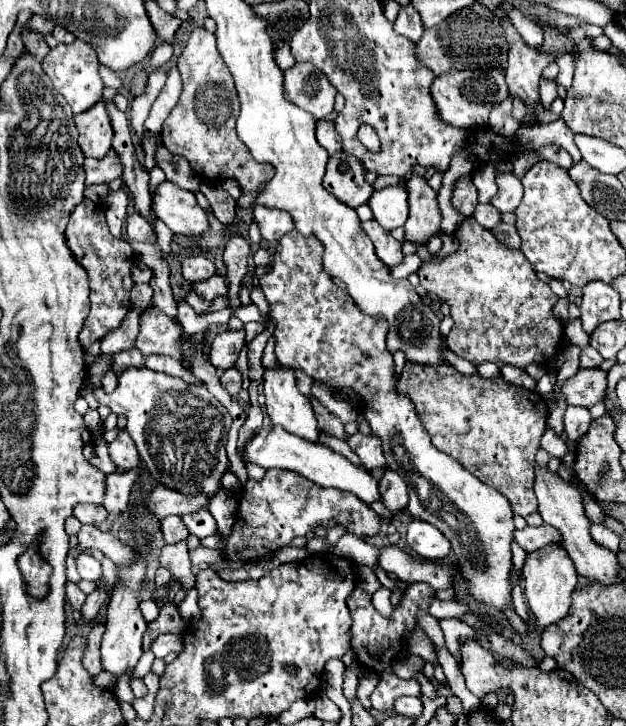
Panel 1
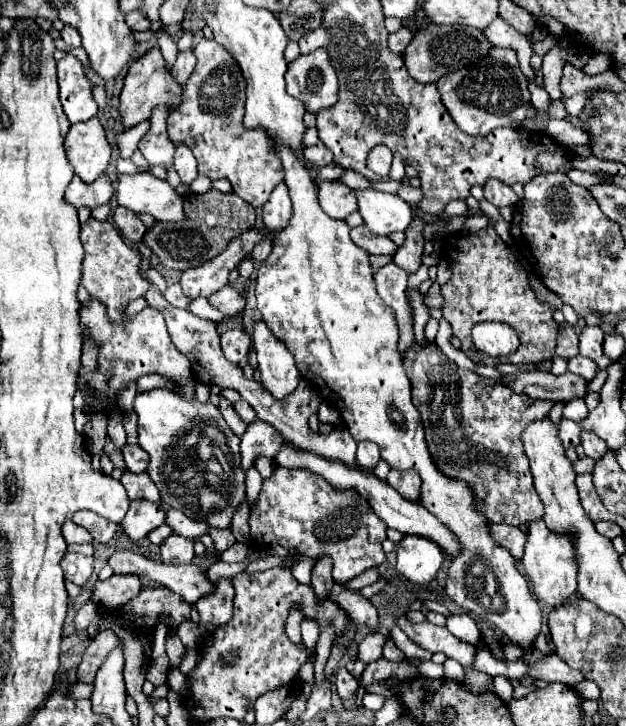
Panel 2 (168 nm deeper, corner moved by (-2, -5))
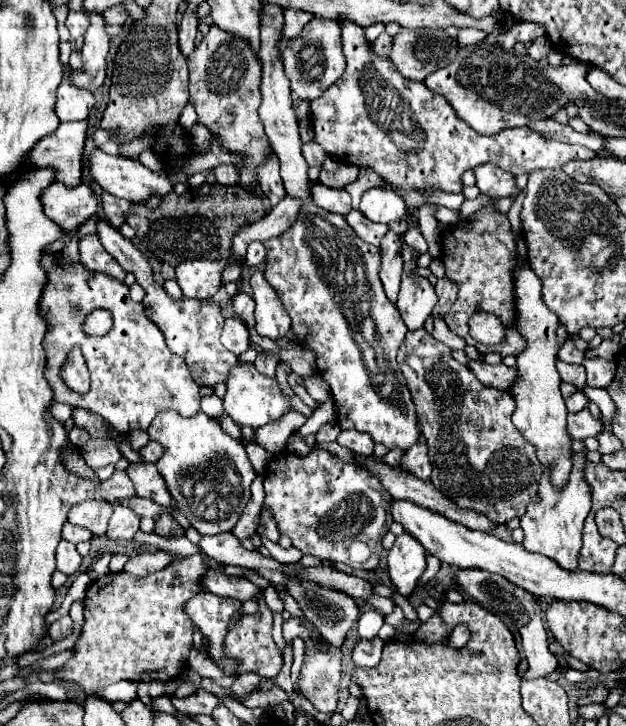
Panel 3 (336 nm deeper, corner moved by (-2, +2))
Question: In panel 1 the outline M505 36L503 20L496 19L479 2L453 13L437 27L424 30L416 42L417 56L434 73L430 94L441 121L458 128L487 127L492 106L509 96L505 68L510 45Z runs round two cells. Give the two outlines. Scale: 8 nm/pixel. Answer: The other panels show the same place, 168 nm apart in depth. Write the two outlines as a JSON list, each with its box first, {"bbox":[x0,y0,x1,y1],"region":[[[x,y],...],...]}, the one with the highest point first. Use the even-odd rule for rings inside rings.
[{"bbox":[416,2,510,76],"region":[[[475,2],[453,13],[437,27],[424,30],[420,41],[416,42],[417,56],[426,68],[430,68],[434,76],[452,70],[505,70],[510,54],[510,45],[507,44],[505,36],[503,20],[496,19],[496,16],[487,12],[479,2]]]},{"bbox":[430,69,509,128],"region":[[[490,69],[477,71],[457,71],[435,76],[430,94],[434,100],[434,107],[438,118],[449,125],[467,128],[473,125],[487,127],[489,113],[493,105],[505,102],[509,96],[505,82],[505,70]]]}]

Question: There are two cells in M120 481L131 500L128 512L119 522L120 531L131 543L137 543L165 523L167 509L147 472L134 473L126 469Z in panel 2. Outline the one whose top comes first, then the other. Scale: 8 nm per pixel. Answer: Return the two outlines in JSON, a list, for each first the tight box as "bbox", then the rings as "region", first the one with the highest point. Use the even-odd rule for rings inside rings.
[{"bbox":[120,470,161,503],"region":[[[124,470],[122,478],[120,478],[128,499],[131,501],[149,501],[161,503],[161,496],[157,486],[155,486],[152,478],[149,478],[147,472],[134,473],[130,470]]]},{"bbox":[119,501,167,543],"region":[[[131,501],[129,510],[119,522],[124,538],[131,543],[143,540],[147,534],[165,523],[167,509],[163,503]]]}]

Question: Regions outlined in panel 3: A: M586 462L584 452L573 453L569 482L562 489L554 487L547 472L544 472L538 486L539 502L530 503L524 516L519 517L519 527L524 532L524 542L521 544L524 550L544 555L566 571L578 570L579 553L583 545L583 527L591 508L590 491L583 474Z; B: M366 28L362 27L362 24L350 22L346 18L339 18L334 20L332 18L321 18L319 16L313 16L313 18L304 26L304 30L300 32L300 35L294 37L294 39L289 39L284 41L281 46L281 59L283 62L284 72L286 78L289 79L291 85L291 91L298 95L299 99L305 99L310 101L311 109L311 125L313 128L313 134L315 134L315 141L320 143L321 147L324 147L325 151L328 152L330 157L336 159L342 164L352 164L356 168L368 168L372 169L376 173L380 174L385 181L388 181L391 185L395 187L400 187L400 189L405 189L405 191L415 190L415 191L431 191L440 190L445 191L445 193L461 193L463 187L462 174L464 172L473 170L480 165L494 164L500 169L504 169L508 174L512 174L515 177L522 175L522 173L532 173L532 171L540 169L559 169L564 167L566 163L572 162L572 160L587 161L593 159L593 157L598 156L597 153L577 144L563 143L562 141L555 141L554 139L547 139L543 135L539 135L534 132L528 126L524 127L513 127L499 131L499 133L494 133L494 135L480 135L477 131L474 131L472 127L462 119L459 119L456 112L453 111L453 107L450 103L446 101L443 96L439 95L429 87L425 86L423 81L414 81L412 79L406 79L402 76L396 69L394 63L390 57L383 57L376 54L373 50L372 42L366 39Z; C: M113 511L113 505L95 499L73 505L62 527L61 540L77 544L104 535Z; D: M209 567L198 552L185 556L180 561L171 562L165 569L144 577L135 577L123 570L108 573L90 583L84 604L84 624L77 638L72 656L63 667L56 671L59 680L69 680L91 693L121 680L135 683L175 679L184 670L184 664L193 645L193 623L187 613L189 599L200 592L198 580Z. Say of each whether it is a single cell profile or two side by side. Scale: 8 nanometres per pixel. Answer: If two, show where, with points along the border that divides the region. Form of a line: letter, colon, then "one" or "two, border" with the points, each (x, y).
A: one
B: two, border (337, 20), (345, 67), (341, 75), (319, 97), (311, 102)
C: two, border (67, 522), (84, 526), (93, 535)
D: one

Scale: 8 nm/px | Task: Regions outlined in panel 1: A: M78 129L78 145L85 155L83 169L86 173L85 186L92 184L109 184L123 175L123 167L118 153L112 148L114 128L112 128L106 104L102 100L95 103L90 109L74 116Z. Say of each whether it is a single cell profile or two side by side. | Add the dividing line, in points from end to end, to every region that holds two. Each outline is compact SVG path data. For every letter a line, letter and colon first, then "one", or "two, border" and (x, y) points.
A: two, border (111, 147), (99, 158), (89, 156), (85, 158)

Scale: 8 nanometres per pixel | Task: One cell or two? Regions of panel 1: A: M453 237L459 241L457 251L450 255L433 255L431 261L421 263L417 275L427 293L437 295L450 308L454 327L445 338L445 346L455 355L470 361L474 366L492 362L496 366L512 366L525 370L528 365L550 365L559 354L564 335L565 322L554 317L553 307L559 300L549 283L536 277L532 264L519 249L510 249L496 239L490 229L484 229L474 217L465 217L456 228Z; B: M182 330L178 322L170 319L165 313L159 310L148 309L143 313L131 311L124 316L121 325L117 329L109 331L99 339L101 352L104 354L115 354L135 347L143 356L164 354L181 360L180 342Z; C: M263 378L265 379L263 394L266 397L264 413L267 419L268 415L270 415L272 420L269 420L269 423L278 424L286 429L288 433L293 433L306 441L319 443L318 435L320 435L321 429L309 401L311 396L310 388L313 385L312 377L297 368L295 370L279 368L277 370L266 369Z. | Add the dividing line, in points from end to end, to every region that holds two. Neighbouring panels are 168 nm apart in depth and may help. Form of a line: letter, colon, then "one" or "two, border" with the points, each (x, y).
A: one
B: two, border (143, 313), (139, 320), (138, 334), (134, 339), (135, 346)
C: two, border (294, 370), (293, 374), (297, 388), (309, 397)

